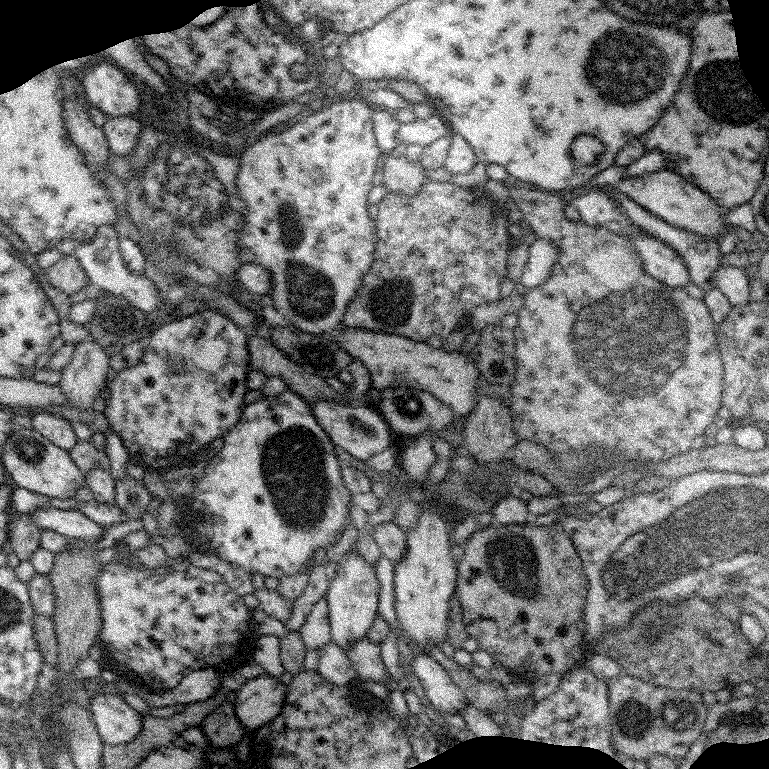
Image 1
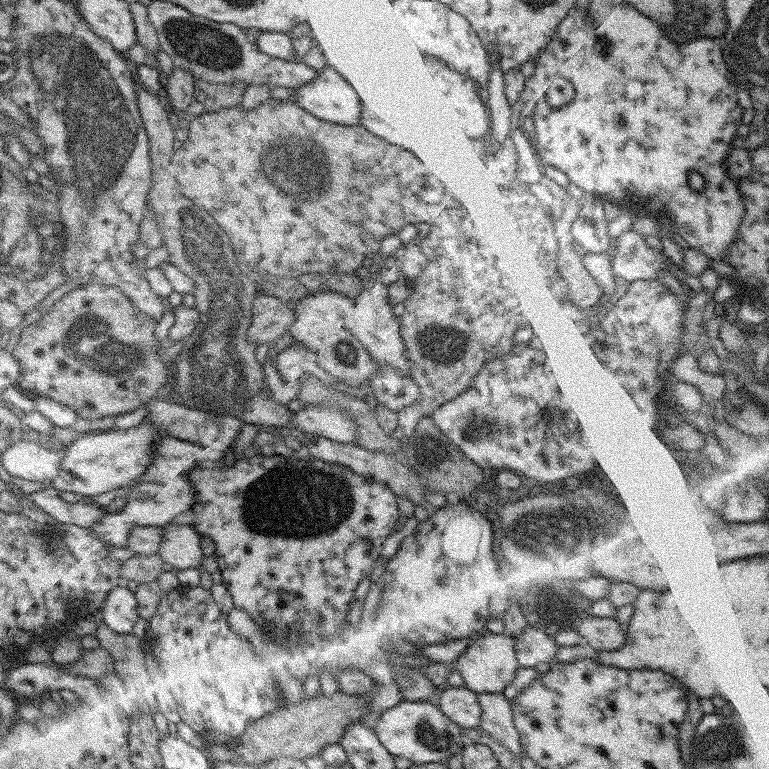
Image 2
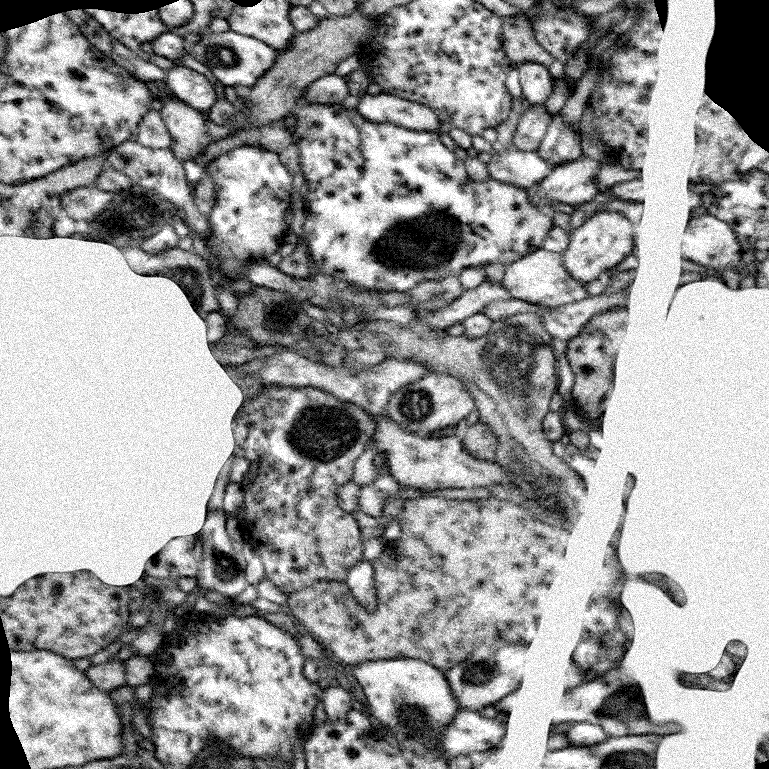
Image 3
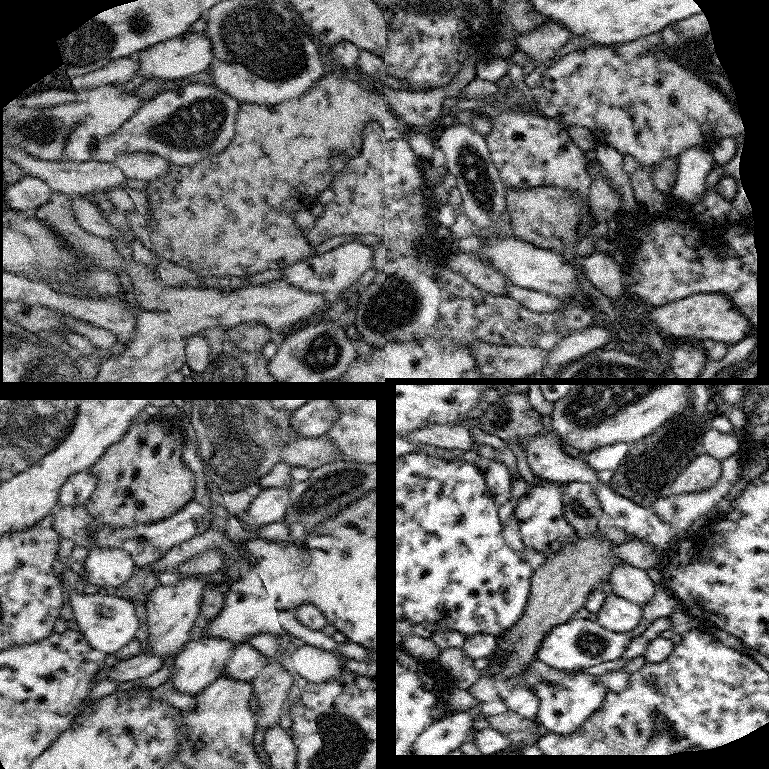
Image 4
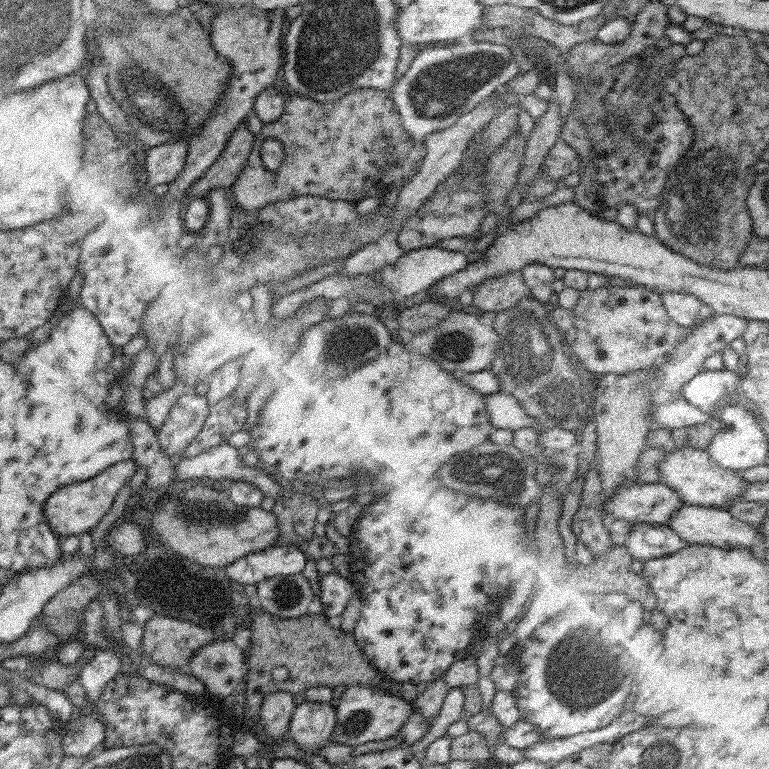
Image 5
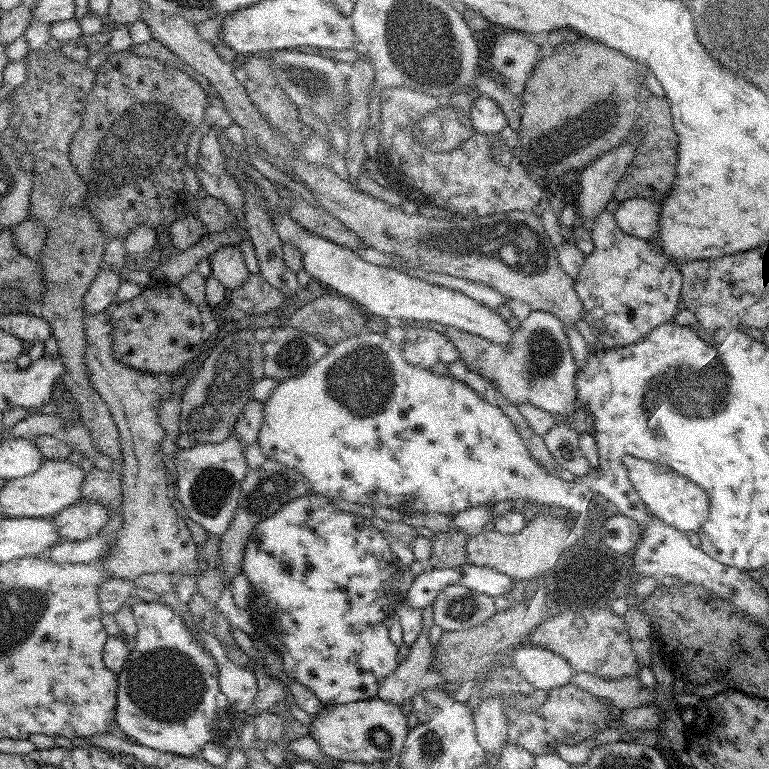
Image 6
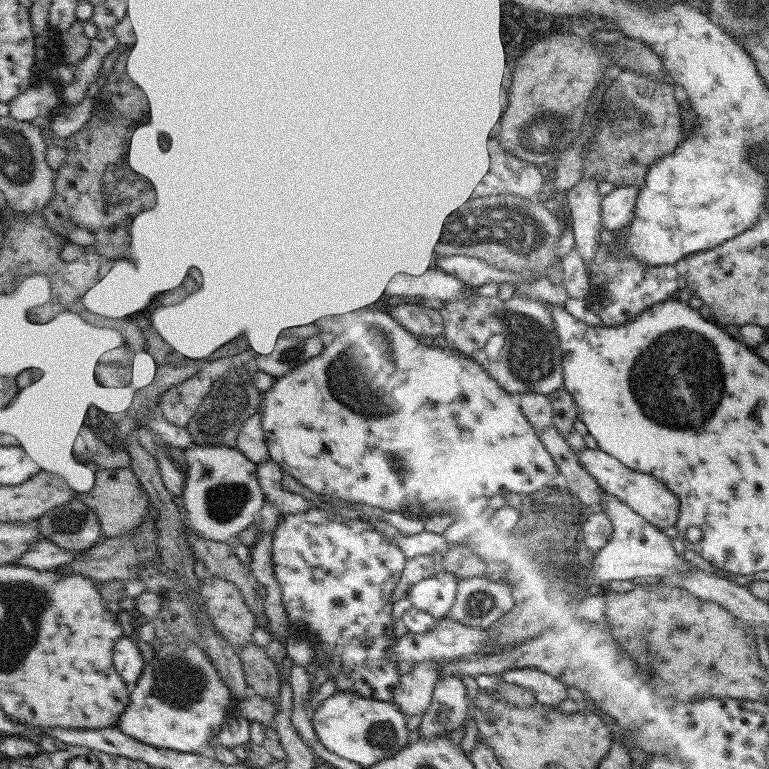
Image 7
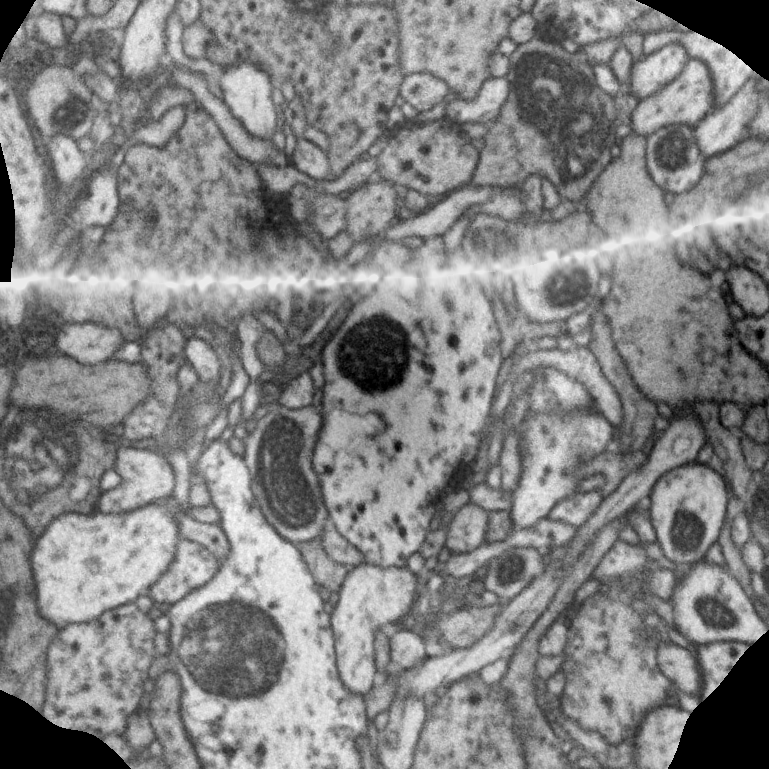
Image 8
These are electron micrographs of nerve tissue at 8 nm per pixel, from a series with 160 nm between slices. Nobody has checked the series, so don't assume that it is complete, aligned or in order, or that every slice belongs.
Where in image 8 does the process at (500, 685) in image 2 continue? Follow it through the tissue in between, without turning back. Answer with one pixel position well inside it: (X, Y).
(681, 665)

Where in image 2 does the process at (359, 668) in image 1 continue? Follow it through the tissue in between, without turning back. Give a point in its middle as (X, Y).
(50, 502)

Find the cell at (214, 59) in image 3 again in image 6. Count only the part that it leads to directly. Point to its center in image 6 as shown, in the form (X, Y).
(368, 731)

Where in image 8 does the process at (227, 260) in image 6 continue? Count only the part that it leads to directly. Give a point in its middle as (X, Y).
(308, 159)

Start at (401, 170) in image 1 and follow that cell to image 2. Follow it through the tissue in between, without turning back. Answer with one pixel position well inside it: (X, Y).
(583, 292)

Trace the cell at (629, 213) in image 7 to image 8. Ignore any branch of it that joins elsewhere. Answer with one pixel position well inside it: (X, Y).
(147, 476)

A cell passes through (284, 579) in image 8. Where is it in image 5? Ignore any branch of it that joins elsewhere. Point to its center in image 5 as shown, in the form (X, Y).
(59, 418)

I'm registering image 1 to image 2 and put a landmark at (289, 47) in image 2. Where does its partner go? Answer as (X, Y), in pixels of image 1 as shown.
(748, 288)

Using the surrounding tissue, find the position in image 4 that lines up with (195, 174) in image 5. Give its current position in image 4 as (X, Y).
(430, 81)

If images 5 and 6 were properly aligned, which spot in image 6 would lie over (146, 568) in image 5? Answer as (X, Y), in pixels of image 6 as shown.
(623, 563)

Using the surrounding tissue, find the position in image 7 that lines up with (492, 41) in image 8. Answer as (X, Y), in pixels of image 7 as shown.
(43, 315)

